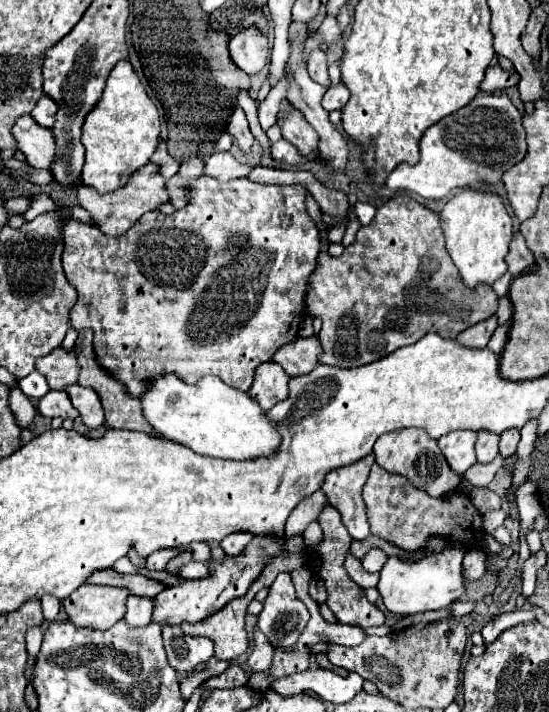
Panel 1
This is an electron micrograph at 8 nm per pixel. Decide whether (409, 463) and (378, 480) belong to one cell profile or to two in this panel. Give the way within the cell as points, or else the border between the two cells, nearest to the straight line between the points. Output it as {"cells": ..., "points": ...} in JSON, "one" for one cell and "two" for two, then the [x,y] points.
{"cells":"two","points":[[375,462],[389,473],[404,475],[417,489],[425,491],[431,497],[449,496],[457,491]]}

